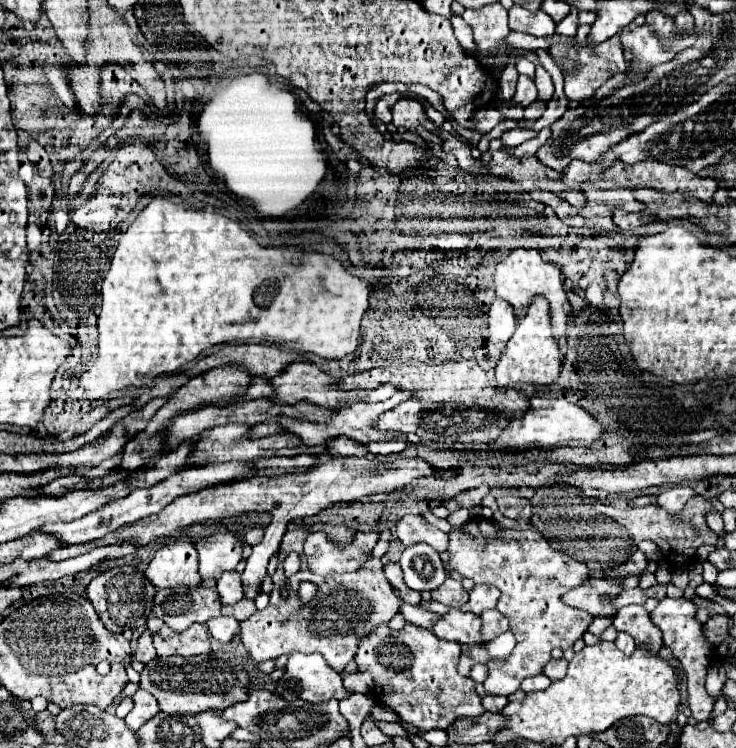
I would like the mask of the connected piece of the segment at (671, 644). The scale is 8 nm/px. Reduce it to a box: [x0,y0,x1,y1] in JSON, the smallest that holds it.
[650,598,714,722]

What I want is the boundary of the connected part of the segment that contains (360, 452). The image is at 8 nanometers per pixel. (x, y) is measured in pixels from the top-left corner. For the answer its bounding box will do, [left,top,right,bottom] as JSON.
[328,438,368,456]

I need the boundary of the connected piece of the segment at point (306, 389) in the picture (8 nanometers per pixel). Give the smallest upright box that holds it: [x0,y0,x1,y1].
[272,362,392,408]

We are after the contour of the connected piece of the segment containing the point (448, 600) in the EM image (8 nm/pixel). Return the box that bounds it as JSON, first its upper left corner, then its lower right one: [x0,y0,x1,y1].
[432,576,468,606]

